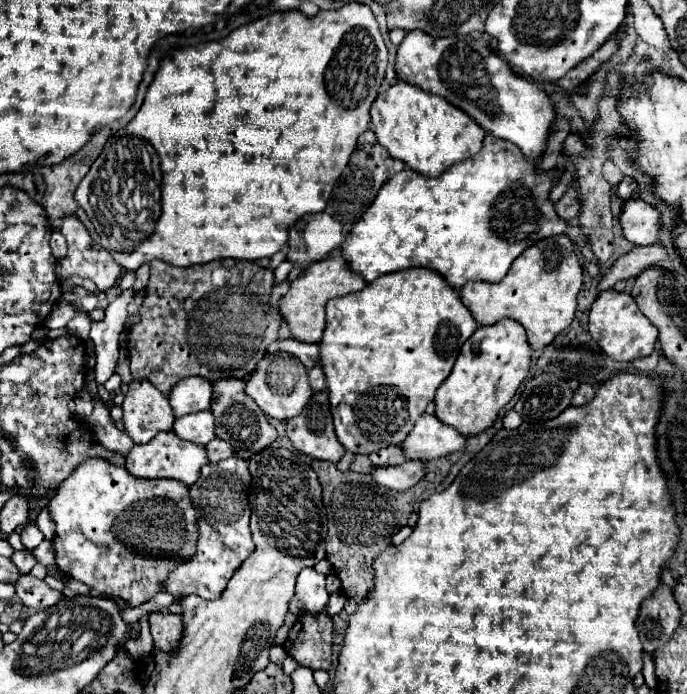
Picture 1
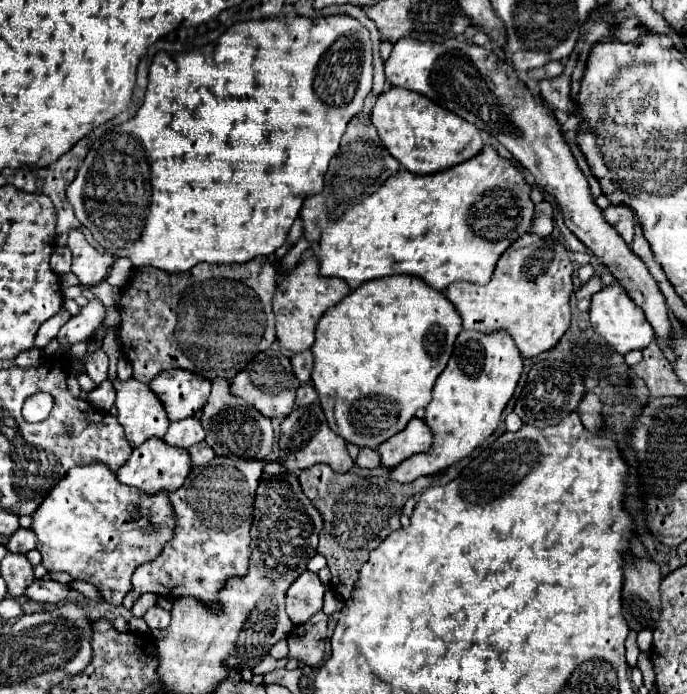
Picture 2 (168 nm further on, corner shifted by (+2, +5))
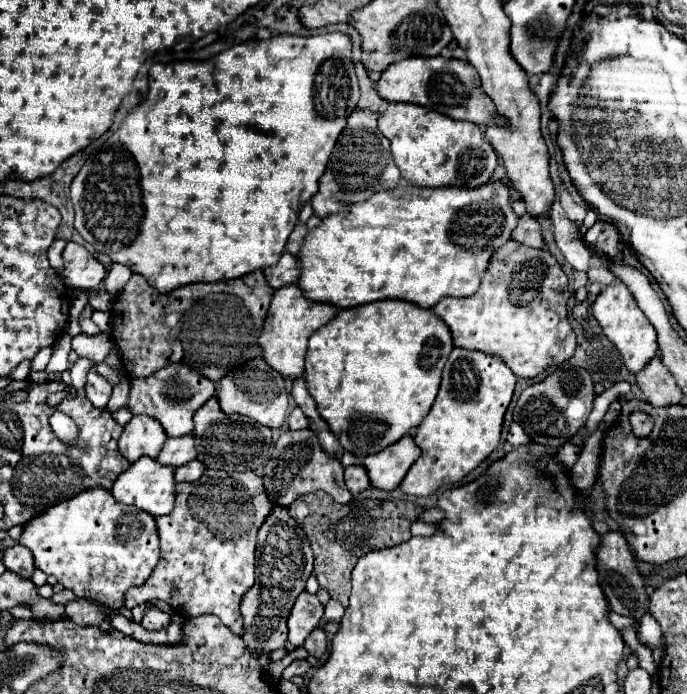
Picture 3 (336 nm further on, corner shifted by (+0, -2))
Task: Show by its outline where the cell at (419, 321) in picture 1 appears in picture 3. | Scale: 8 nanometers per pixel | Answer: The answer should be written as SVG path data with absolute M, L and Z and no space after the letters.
M402 299L376 301L370 305L364 303L360 307L340 309L330 323L310 337L304 379L316 401L320 417L338 437L344 451L364 459L366 455L380 453L384 447L390 447L412 427L422 423L436 399L440 375L452 347L452 333L448 331L448 325L432 309L424 309Z

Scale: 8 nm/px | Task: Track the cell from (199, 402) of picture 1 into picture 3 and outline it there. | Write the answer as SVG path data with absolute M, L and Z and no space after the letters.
M168 365L146 379L130 379L130 403L128 409L136 413L150 415L162 423L170 437L188 435L194 431L194 413L216 393L216 387L206 377L184 365Z

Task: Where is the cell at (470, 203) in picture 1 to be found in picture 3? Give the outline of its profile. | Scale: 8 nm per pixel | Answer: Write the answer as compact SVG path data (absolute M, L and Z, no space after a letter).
M490 179L488 183L484 183L484 187L474 187L474 189L466 189L466 187L414 187L410 183L402 183L396 189L390 191L378 191L374 193L368 201L364 203L354 203L350 207L344 207L340 213L336 215L328 215L322 219L322 223L310 231L302 243L300 249L300 267L302 267L302 275L298 279L298 287L302 287L304 295L308 295L308 299L312 301L324 301L324 303L334 303L340 309L346 307L356 307L356 305L364 305L364 303L372 303L372 301L380 301L380 299L404 299L404 301L412 301L418 303L420 307L432 309L442 297L468 297L474 295L482 283L484 271L488 269L488 263L492 259L492 253L500 249L500 245L508 243L512 239L512 231L516 229L516 223L520 221L520 217L512 211L512 199L510 199L512 191L504 181L494 181Z

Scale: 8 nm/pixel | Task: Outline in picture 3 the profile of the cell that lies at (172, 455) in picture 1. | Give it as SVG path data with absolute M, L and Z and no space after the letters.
M140 457L136 463L130 465L128 471L118 475L118 479L112 487L112 495L120 503L136 505L142 511L148 511L148 513L158 517L158 515L166 515L174 509L176 485L178 483L174 479L174 469L172 467L164 467L162 463L156 463L156 459L152 459L152 457Z

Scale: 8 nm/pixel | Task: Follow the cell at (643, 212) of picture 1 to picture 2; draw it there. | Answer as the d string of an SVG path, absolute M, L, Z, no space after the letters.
M608 206L606 210L602 210L602 216L624 238L626 244L632 242L636 218L632 216L632 212L626 206Z

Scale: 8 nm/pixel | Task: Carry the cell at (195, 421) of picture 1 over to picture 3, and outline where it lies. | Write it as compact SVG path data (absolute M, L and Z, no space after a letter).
M184 435L180 439L172 439L168 437L160 455L156 457L160 463L164 465L172 465L172 467L180 467L184 463L190 463L192 459L196 459L196 443L192 435Z

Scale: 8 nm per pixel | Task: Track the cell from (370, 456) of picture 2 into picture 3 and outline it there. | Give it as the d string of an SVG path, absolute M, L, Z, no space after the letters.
M350 465L344 471L346 477L346 487L356 493L356 491L364 491L370 487L370 479L368 479L368 471L364 465Z

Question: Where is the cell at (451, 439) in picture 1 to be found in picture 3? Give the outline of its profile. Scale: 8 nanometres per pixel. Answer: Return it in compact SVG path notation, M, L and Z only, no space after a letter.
M412 435L396 441L392 447L386 447L380 453L368 455L364 459L364 467L370 475L370 483L378 489L394 489L400 485L412 463L420 457L420 447Z

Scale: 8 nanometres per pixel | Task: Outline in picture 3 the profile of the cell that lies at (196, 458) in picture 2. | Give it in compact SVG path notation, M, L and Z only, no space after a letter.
M194 459L192 463L186 463L184 467L178 467L176 473L174 473L174 477L176 477L178 483L180 481L196 481L196 479L200 479L204 475L204 471L206 471L204 463L200 463L198 459Z

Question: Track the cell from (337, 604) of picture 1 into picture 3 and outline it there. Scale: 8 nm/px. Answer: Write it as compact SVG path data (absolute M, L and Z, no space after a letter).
M330 599L328 605L324 607L324 617L326 617L328 621L340 621L342 615L344 615L344 607L342 607L338 601Z

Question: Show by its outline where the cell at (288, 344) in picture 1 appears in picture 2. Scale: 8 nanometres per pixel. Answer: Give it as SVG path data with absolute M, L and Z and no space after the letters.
M306 350L302 354L294 354L290 362L292 362L294 374L300 380L300 384L308 384L310 382L310 368L312 368L312 352Z

